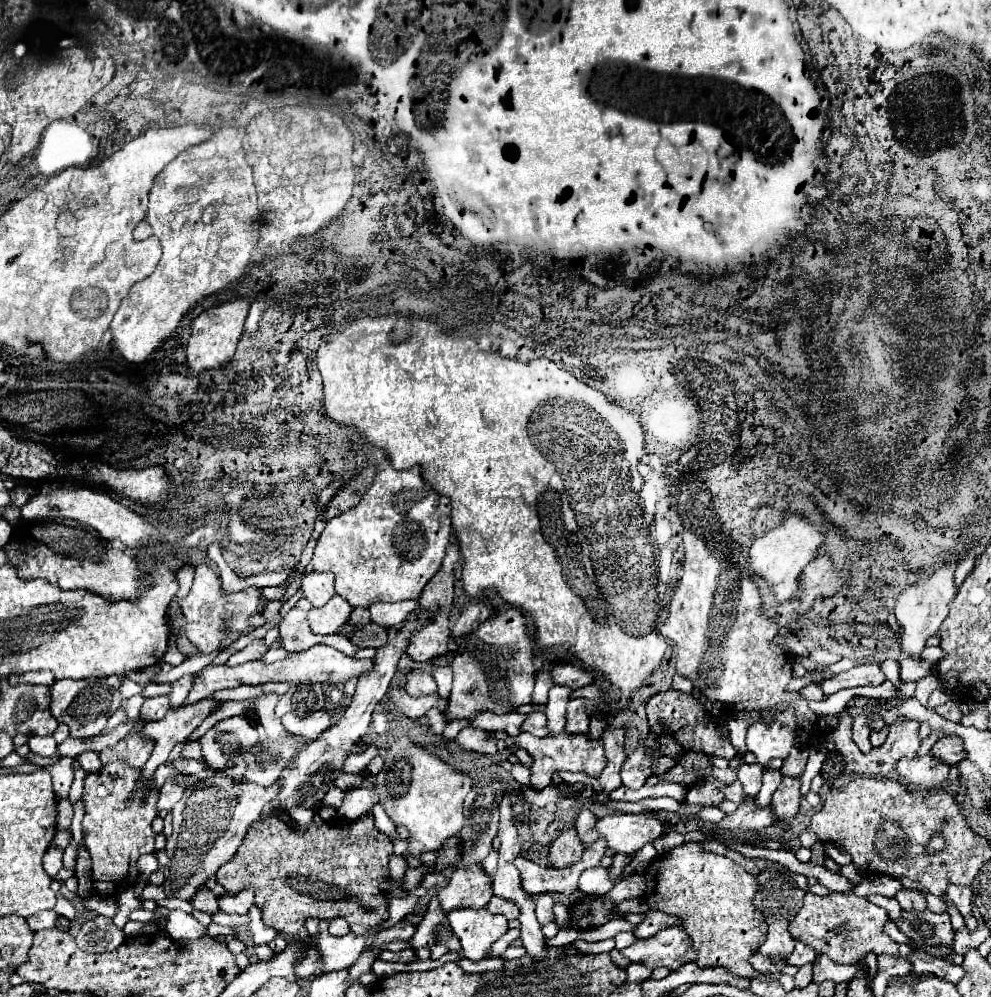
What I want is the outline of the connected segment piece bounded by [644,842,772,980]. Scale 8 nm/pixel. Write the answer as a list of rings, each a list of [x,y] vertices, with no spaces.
[[[686,842],[676,846],[674,850],[654,858],[654,862],[648,866],[646,874],[646,892],[644,898],[650,906],[650,910],[660,910],[670,916],[680,918],[680,928],[690,936],[692,946],[698,952],[698,958],[694,960],[698,966],[722,966],[732,974],[744,976],[748,980],[770,980],[772,974],[758,974],[758,970],[752,968],[750,956],[758,952],[760,944],[766,938],[766,920],[762,918],[762,912],[758,912],[752,904],[752,898],[758,890],[758,880],[748,874],[744,868],[736,866],[730,858],[718,856],[712,852],[704,852],[696,842]]]

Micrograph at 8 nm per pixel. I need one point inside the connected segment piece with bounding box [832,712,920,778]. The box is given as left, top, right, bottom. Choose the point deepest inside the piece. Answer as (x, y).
(902, 742)

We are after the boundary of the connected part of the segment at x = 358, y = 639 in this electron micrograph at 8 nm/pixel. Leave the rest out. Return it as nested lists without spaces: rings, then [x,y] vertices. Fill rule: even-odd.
[[[370,622],[370,624],[366,624],[362,630],[356,630],[354,634],[350,634],[350,626],[348,624],[344,624],[342,628],[340,628],[340,632],[344,634],[344,636],[348,636],[356,646],[360,646],[360,648],[368,648],[368,646],[372,646],[372,648],[378,648],[378,646],[384,646],[388,640],[386,640],[386,630],[382,628],[382,626],[378,626],[378,624],[374,624],[374,622]]]

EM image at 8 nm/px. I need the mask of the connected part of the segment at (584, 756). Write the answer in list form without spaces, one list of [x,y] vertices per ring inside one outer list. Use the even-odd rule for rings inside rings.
[[[518,734],[518,736],[506,736],[506,746],[518,746],[524,748],[528,754],[532,754],[532,766],[530,766],[530,788],[540,792],[550,784],[554,770],[566,770],[566,772],[584,772],[588,776],[598,778],[602,768],[606,766],[604,746],[602,740],[590,740],[586,734],[554,734],[546,738],[536,738],[532,734]]]

